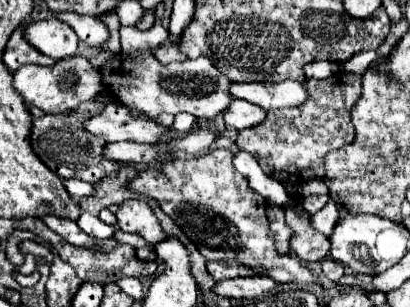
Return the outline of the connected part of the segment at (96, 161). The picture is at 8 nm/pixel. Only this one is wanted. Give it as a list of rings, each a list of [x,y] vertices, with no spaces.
[[[86,101],[80,103],[74,111],[70,113],[60,113],[60,115],[44,115],[40,119],[32,119],[32,129],[30,129],[30,145],[34,149],[34,153],[38,155],[38,159],[50,169],[54,171],[58,177],[68,179],[68,177],[76,177],[82,181],[88,181],[92,185],[96,185],[102,177],[108,177],[112,173],[118,171],[118,163],[108,161],[102,157],[102,145],[104,141],[90,135],[84,129],[84,121],[90,119],[92,115],[100,113],[104,109],[102,103],[96,101]]]

